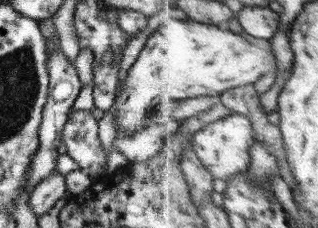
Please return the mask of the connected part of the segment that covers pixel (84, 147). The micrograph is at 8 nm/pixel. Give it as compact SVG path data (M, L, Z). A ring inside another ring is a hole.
M74 110L64 124L61 138L67 154L88 175L106 174L107 153L98 138L98 121L90 110Z

